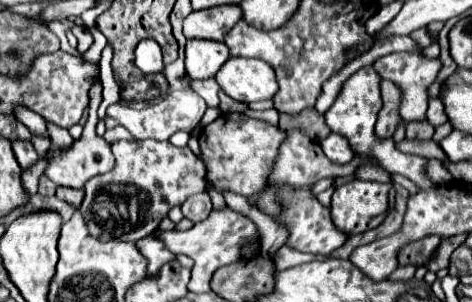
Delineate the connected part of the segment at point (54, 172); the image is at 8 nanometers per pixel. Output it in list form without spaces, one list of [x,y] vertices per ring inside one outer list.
[[[96,80],[89,90],[88,120],[82,132],[82,138],[74,140],[70,148],[50,148],[46,154],[48,166],[44,174],[58,186],[70,186],[70,188],[82,188],[92,176],[110,172],[114,168],[114,156],[112,156],[112,146],[104,138],[96,134],[96,126],[99,122],[97,110],[102,101],[102,82]]]

